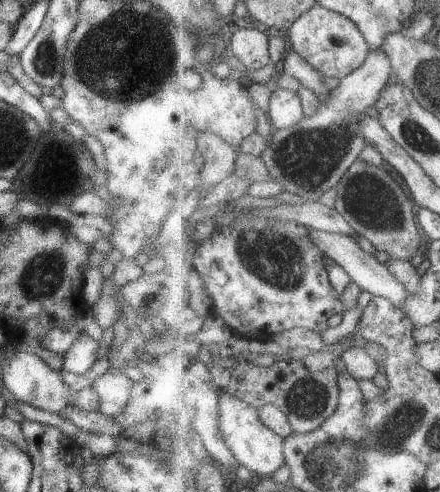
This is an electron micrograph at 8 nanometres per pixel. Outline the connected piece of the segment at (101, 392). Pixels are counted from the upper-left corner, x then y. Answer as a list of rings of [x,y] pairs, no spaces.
[[[127,371],[118,375],[103,374],[92,384],[99,396],[100,408],[97,411],[116,418],[127,404],[133,384],[134,376]]]

